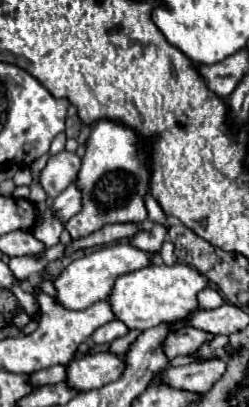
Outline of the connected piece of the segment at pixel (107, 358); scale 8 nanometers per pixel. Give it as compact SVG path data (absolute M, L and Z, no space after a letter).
M90 353L66 363L66 385L78 391L92 391L116 381L122 371L124 363L120 357L110 353Z

